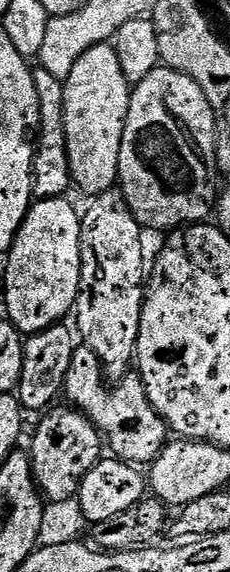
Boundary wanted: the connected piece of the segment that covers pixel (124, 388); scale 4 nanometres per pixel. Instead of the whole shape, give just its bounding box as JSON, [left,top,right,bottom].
[63,344,169,465]

